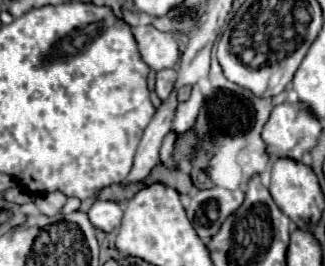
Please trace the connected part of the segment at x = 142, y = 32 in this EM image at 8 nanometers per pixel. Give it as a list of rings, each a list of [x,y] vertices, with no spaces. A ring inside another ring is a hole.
[[[153,25],[133,27],[133,35],[139,43],[139,53],[143,61],[153,69],[171,69],[179,63],[179,43],[173,33],[163,33]]]

